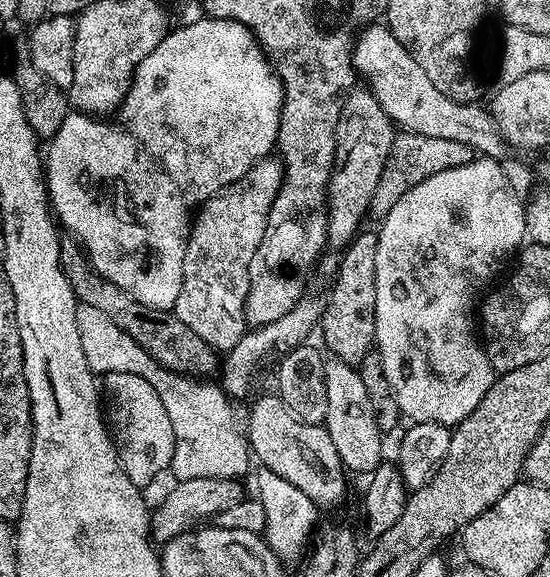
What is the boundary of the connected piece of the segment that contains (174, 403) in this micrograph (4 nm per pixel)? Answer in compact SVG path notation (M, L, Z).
M78 304L77 334L81 336L85 361L96 376L137 373L137 377L145 377L145 381L157 389L157 397L161 397L161 405L165 405L165 413L169 413L169 421L173 425L175 444L169 471L175 474L176 480L243 477L239 475L246 473L247 466L253 463L253 455L240 420L238 423L231 412L229 396L218 382L200 381L161 366L156 359L149 357L149 353L145 353L145 349L141 349L141 345L137 345L137 341L133 341L133 337L129 337L129 333L125 333L125 329L117 329L117 325L113 325L105 313L93 309L93 305Z

